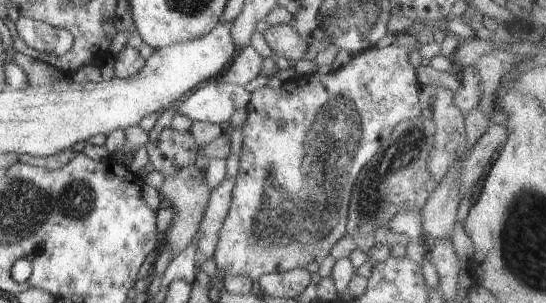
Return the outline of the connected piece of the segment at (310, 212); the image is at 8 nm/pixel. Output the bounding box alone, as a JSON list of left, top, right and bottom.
[212,33,424,281]

